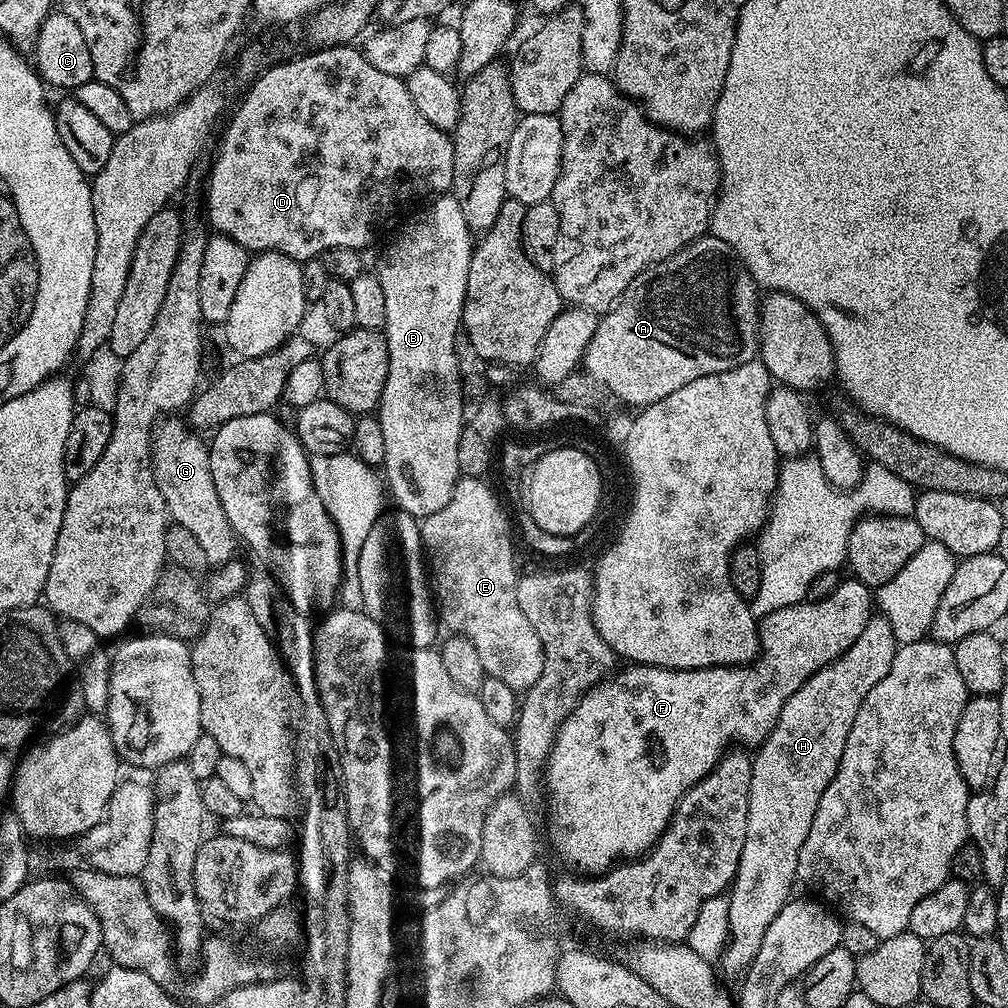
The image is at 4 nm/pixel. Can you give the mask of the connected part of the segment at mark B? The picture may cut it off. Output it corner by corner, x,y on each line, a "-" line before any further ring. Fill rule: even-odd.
442,194
431,204
430,210
422,218
408,223
387,248
386,254
380,260
378,275
382,282
382,294
386,294
386,322
382,329
388,353
390,354
390,370
386,374
386,386
382,390
382,398
378,409
378,419
382,426
382,434
386,438
386,458
382,465
383,475
386,477
386,486
390,491
391,499
397,500
399,511
408,513
415,518
423,518
442,510
446,502
454,494
454,486
460,480
460,467
458,466
458,438
466,426
463,416
464,386
462,373
460,374
460,360
456,357
456,335
462,332
462,321
464,318
464,299
466,298
466,278
470,274
470,258
474,247
474,236
466,226
465,215
458,204
455,196

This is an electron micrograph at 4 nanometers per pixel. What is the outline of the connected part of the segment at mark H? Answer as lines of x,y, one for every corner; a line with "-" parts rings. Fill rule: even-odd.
873,615
866,630
858,634
858,642
854,642
854,646
850,646
834,662
815,672
788,699
786,706
782,706
782,714
776,720
774,730
764,739
763,744
755,749
748,795
746,842
742,846
742,858
736,871
736,879
732,881
726,896
728,939
724,951
718,957
718,968
723,975
725,972
726,975
737,978
744,976
758,954
766,928
793,895
792,883
795,885
798,880
796,871
802,842
806,842
806,834
810,834
818,802
838,770
842,750
846,750
846,738
850,738
850,726
854,726
854,717
858,714
858,706
862,706
862,702
866,702
866,694
870,694
870,690
874,690
874,686
878,686
878,682
886,678
896,657
897,647
894,630
890,630
890,622
886,622
884,616

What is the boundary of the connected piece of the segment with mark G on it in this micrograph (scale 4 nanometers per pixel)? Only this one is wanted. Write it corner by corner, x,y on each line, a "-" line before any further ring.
180,418
161,419
152,433
152,473
158,482
158,490
162,490
162,498
168,508
169,517
186,530
190,530
190,534
194,534
202,550
206,550
209,565
221,566
237,555
238,537
227,520
223,502
220,500
220,492
216,489
216,479
211,476
209,445
205,441
203,444
196,437
199,435
183,419
180,419
181,421
176,419

